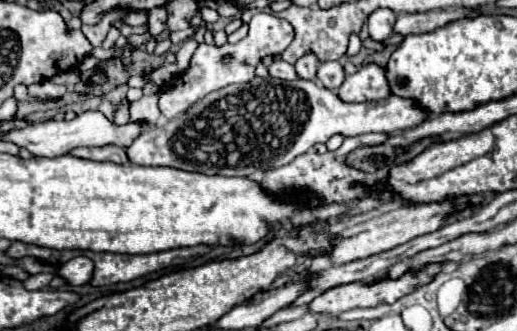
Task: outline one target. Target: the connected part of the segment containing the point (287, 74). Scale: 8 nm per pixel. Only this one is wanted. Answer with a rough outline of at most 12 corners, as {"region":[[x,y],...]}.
{"region":[[283,60],[269,66],[269,74],[279,80],[297,80],[295,68]]}

